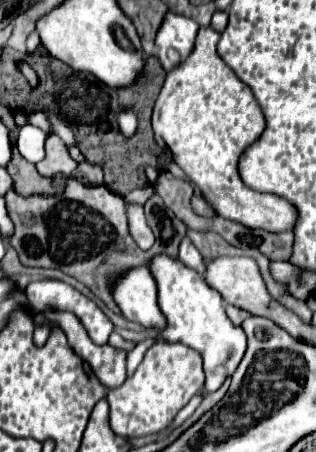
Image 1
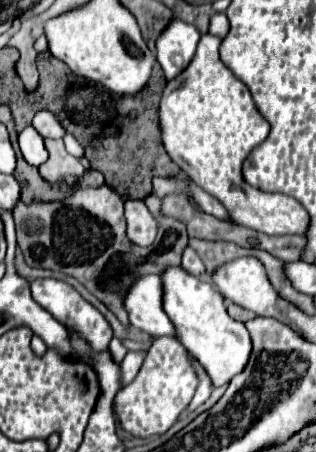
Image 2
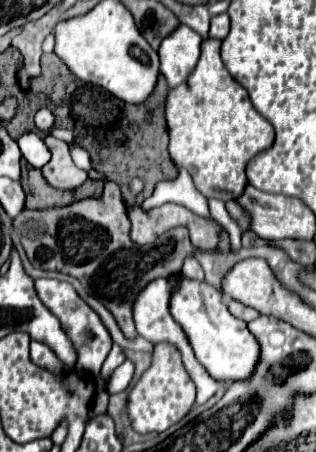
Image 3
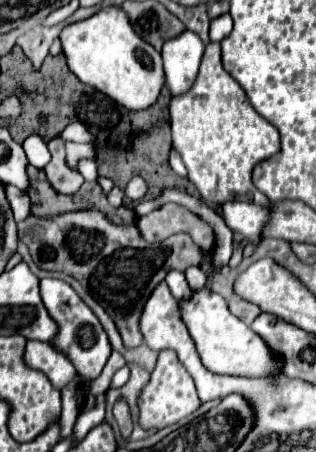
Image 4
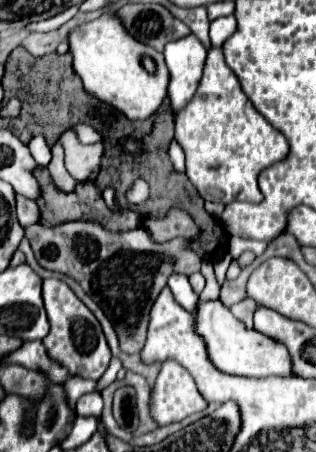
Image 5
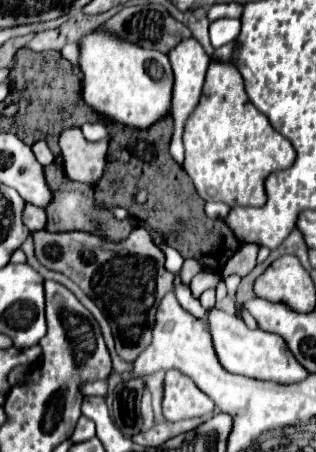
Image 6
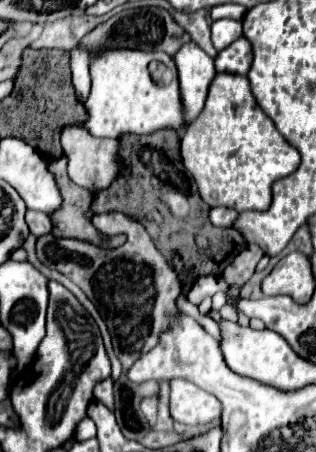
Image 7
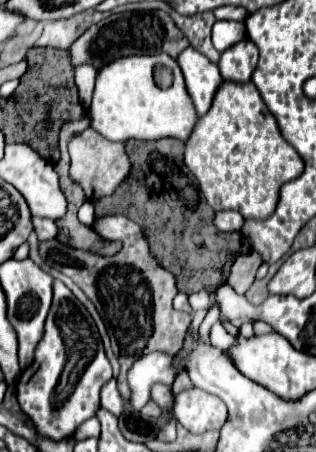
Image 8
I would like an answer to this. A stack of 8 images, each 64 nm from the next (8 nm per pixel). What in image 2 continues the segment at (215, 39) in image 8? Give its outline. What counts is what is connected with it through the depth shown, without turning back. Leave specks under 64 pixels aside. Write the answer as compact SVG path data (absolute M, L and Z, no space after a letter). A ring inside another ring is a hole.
M214 14L210 20L210 34L224 38L228 34L228 18L226 14Z

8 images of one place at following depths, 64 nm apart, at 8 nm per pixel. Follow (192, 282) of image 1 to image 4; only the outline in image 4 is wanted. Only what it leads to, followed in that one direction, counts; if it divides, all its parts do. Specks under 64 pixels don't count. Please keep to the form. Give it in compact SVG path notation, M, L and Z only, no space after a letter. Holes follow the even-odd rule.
M206 288L194 290L190 300L180 302L180 312L182 320L188 326L190 336L196 342L196 348L200 352L202 364L216 372L216 374L232 374L232 376L248 376L248 378L258 378L258 376L270 376L278 374L282 370L282 358L270 350L270 346L256 334L252 332L242 320L238 320L226 306L226 300L210 292Z

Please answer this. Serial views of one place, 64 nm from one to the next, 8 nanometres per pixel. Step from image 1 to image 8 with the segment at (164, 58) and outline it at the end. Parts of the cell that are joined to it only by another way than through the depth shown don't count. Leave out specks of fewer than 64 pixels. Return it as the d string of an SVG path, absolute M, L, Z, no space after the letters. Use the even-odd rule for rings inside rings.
M190 46L178 56L178 64L184 72L184 80L188 84L188 92L194 100L196 112L198 112L198 116L204 116L210 110L214 96L216 96L218 88L222 86L224 78L216 64L212 64L204 54L196 52Z

